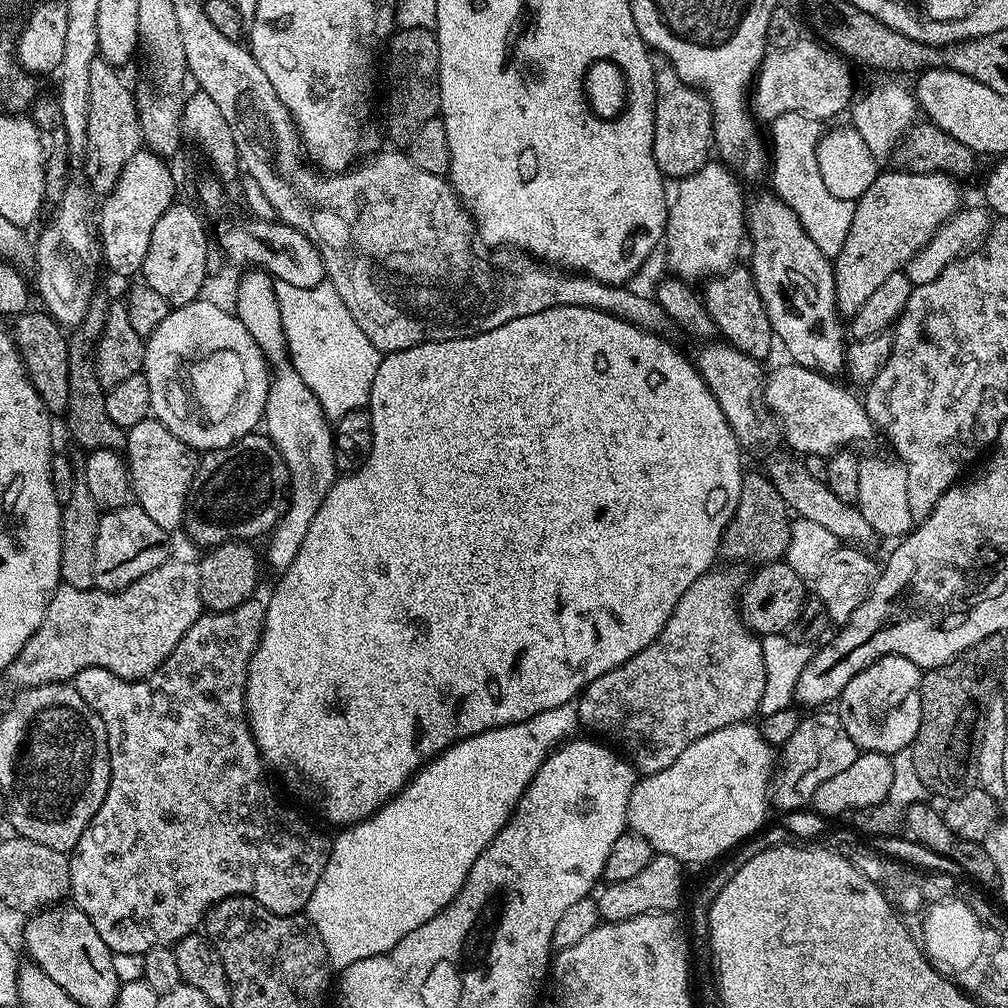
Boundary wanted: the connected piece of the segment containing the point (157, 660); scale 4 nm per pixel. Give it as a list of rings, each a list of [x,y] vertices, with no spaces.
[[[169,558],[166,562],[162,562],[162,566],[158,566],[158,570],[150,570],[150,574],[142,574],[142,578],[138,578],[138,582],[130,582],[130,586],[126,586],[117,592],[103,592],[103,590],[95,586],[91,588],[75,588],[69,584],[61,583],[50,598],[50,606],[46,606],[46,614],[42,618],[38,630],[34,630],[34,634],[30,634],[30,642],[26,642],[26,646],[22,646],[18,658],[14,658],[14,662],[10,662],[10,666],[6,670],[6,676],[8,676],[9,682],[17,684],[15,687],[20,690],[36,688],[40,684],[72,682],[75,681],[79,672],[87,668],[105,668],[114,674],[118,674],[124,680],[143,680],[154,670],[158,670],[158,666],[162,666],[162,662],[166,662],[166,658],[170,658],[174,646],[178,646],[182,634],[186,634],[186,630],[190,630],[190,626],[194,626],[194,622],[202,614],[203,608],[204,603],[200,597],[200,569],[193,561],[191,564],[188,560]]]

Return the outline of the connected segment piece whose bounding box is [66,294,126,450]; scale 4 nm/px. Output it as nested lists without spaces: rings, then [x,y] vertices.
[[[97,294],[92,297],[82,322],[67,333],[68,353],[66,354],[66,370],[70,382],[70,398],[68,399],[68,432],[84,447],[84,450],[93,448],[123,449],[126,444],[125,429],[114,422],[110,422],[110,414],[106,414],[105,389],[98,382],[98,370],[94,370],[94,358],[98,338],[102,338],[102,326],[108,317],[109,297]]]

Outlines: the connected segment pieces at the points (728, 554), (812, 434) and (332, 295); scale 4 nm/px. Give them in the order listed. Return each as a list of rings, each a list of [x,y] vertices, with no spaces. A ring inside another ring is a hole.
[[[763,471],[743,473],[744,481],[740,487],[738,506],[724,528],[720,539],[719,555],[736,564],[749,560],[752,566],[763,566],[779,561],[788,550],[788,530],[790,509],[787,502],[778,494],[772,479]]]
[[[784,362],[781,368],[776,368],[773,372],[769,371],[767,373],[766,379],[764,381],[764,401],[768,404],[768,411],[776,417],[776,422],[780,426],[780,431],[782,433],[783,443],[788,443],[790,447],[796,451],[796,454],[818,454],[819,456],[831,456],[841,450],[847,449],[849,446],[856,446],[852,444],[860,444],[863,440],[868,440],[874,433],[874,425],[870,417],[868,417],[867,410],[864,409],[863,399],[859,395],[855,396],[852,392],[847,392],[840,384],[835,384],[837,381],[835,379],[829,378],[820,372],[811,372],[806,366],[801,364],[794,364],[791,362]]]
[[[278,280],[275,285],[288,358],[302,382],[318,398],[324,415],[335,422],[346,414],[361,411],[370,398],[382,353],[362,334],[362,326],[354,322],[354,314],[346,310],[346,302],[338,298],[338,290],[332,284],[325,282],[303,288]]]

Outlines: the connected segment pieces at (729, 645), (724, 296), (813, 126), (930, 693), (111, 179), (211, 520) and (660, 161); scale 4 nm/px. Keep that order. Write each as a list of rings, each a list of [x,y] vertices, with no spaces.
[[[710,570],[698,578],[698,582],[678,598],[678,606],[674,606],[671,618],[646,650],[602,674],[602,678],[594,678],[594,682],[590,682],[578,697],[581,725],[613,745],[621,744],[616,746],[627,753],[637,773],[644,776],[666,770],[666,766],[670,766],[674,758],[678,758],[678,754],[698,738],[731,724],[751,721],[752,715],[755,717],[759,713],[766,690],[761,637],[747,628],[740,617],[738,593],[742,579],[739,574],[716,571]]]
[[[732,267],[723,276],[709,279],[703,285],[702,299],[705,310],[716,323],[716,331],[727,343],[734,345],[742,354],[761,362],[772,352],[774,333],[770,326],[770,318],[766,314],[766,306],[758,294],[758,286],[752,277],[751,267]]]
[[[782,114],[777,120],[771,121],[772,144],[770,140],[770,172],[772,168],[771,191],[783,200],[790,210],[802,222],[806,234],[814,238],[818,250],[829,258],[835,258],[842,250],[842,242],[846,242],[846,234],[850,231],[850,222],[854,218],[855,203],[851,200],[834,198],[830,190],[826,190],[826,182],[822,182],[822,170],[818,170],[816,147],[822,135],[822,124],[819,120],[811,120],[802,114]]]
[[[1003,635],[982,638],[974,646],[970,646],[961,656],[955,656],[948,664],[927,669],[920,678],[922,694],[922,718],[918,726],[918,734],[912,739],[911,750],[914,766],[929,793],[951,798],[960,796],[977,783],[976,767],[978,766],[978,742],[984,729],[984,711],[988,703],[997,695],[1000,688],[1000,675],[1004,672],[1004,640]]]
[[[97,58],[90,62],[90,122],[86,130],[88,145],[84,151],[82,167],[88,175],[86,184],[97,197],[103,198],[114,190],[126,162],[141,151],[142,137],[136,113],[136,98],[131,87],[124,85],[117,65]]]
[[[267,435],[244,436],[230,446],[216,448],[213,452],[205,452],[199,457],[196,473],[188,491],[188,502],[184,506],[183,531],[188,531],[189,538],[194,543],[201,544],[201,549],[204,550],[231,540],[255,541],[255,536],[262,535],[263,537],[271,533],[284,515],[288,506],[289,487],[286,462]]]
[[[663,58],[653,59],[654,86],[656,87],[656,105],[654,106],[654,146],[652,153],[656,165],[668,178],[683,178],[702,170],[704,164],[709,163],[708,151],[713,151],[712,138],[712,104],[701,89],[687,84],[678,76],[674,66]]]

